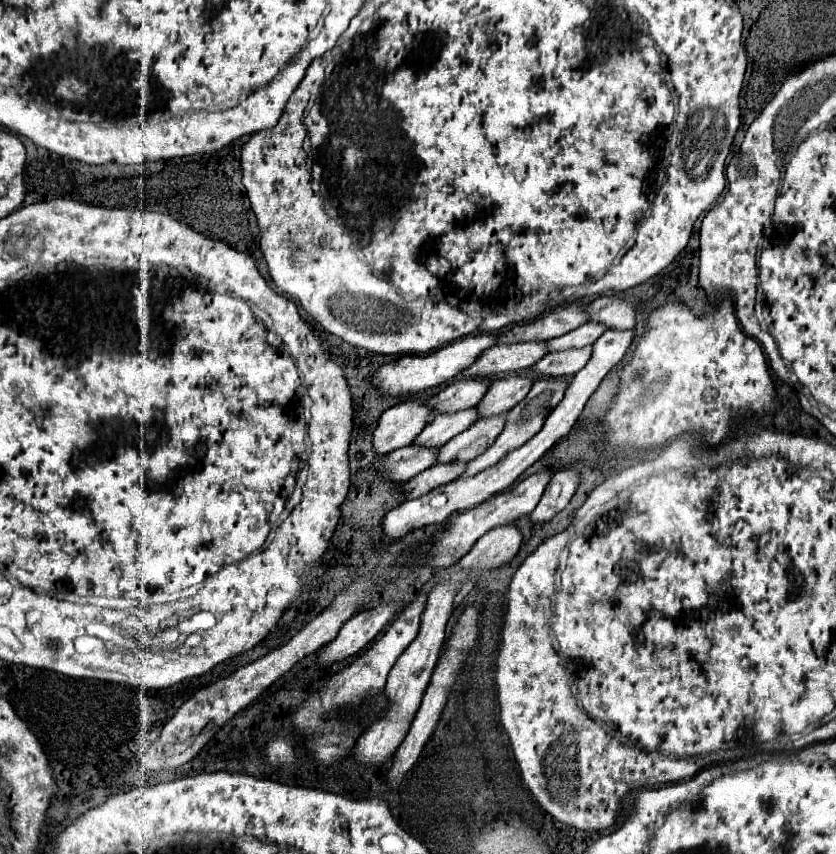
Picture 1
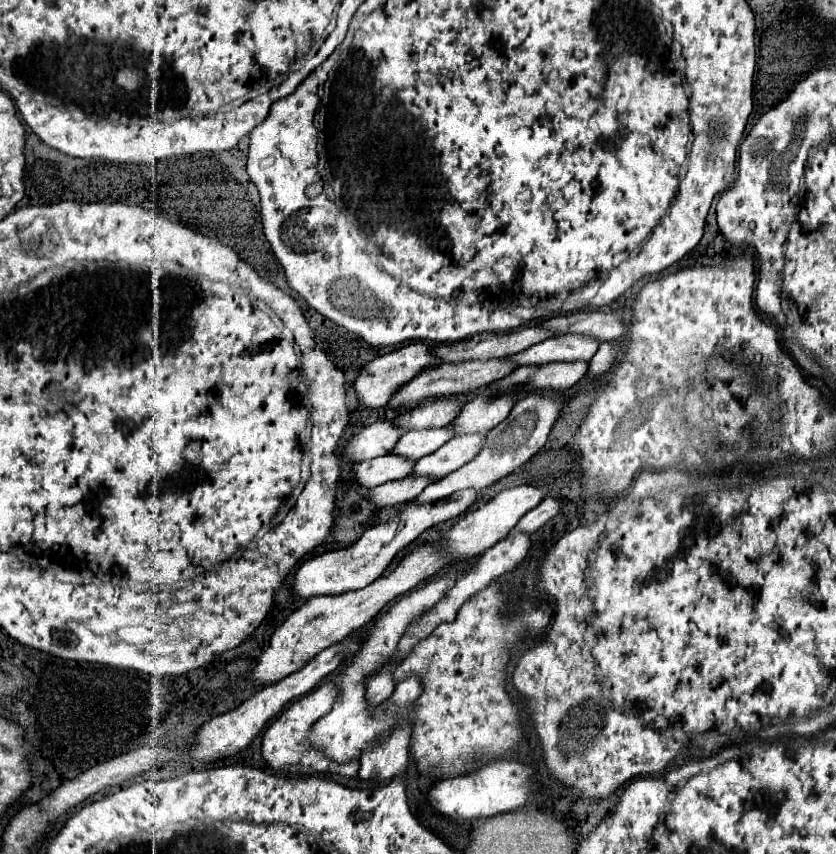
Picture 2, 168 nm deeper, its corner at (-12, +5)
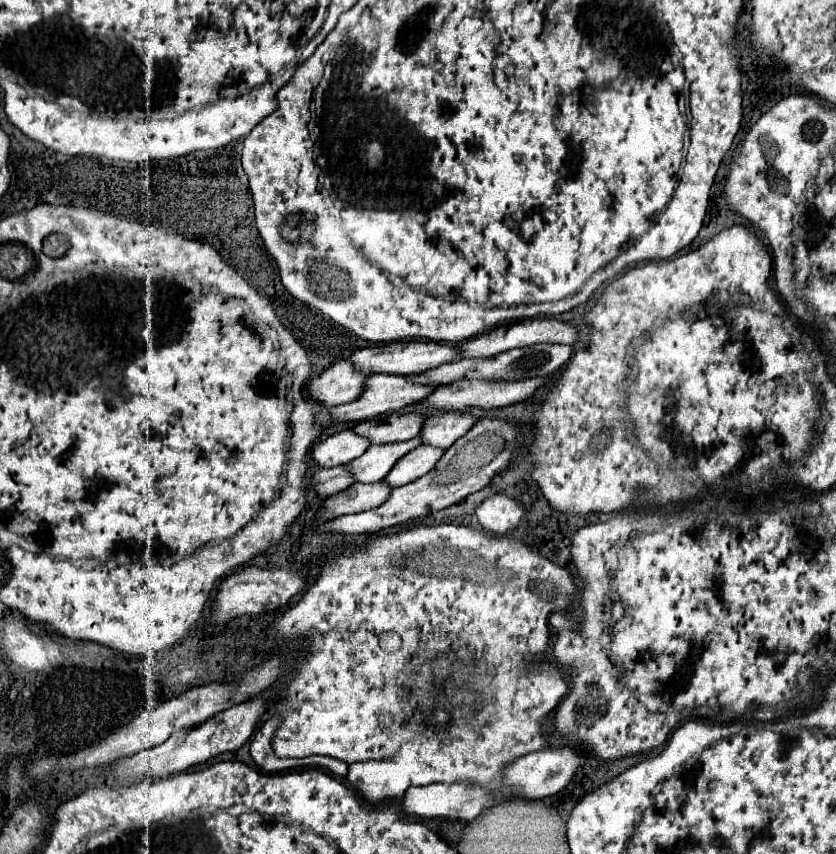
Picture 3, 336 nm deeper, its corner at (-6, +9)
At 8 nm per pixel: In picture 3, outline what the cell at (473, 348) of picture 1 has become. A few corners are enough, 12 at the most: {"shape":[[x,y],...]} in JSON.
{"shape":[[348,361],[308,381],[308,393],[326,407],[362,395],[368,375]]}

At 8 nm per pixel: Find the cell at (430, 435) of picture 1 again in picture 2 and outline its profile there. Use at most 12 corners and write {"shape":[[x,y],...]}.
{"shape":[[452,427],[408,431],[392,455],[418,461],[450,441]]}

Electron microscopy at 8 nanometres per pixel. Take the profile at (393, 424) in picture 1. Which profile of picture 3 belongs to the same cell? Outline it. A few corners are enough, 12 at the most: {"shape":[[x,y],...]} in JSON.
{"shape":[[352,429],[324,439],[312,457],[320,467],[352,463],[368,447]]}

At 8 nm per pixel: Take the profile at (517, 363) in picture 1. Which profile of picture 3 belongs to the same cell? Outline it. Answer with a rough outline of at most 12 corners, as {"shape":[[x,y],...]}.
{"shape":[[370,375],[356,401],[332,407],[338,421],[370,421],[418,403],[438,387],[408,375]]}

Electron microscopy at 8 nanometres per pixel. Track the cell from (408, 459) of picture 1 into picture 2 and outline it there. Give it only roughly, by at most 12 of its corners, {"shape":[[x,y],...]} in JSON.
{"shape":[[382,455],[356,463],[352,477],[362,487],[404,479],[414,461]]}

